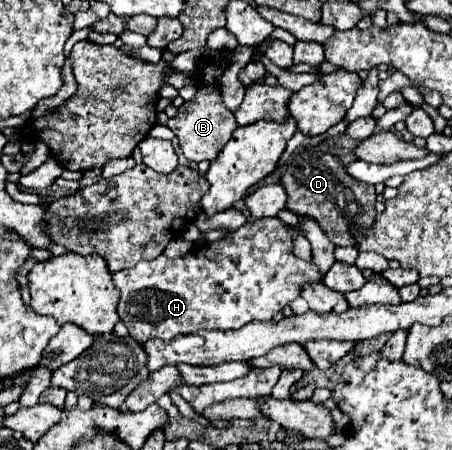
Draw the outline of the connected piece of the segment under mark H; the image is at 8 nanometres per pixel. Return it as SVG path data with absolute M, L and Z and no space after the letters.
M262 218L246 222L234 232L228 232L222 240L194 246L182 258L168 258L160 254L154 260L138 262L134 268L112 274L114 286L120 290L118 316L126 324L130 336L144 344L152 338L174 340L176 336L198 330L236 330L252 320L272 320L288 302L300 296L300 290L308 282L320 282L322 274L312 262L304 262L294 256L294 234L280 218Z

